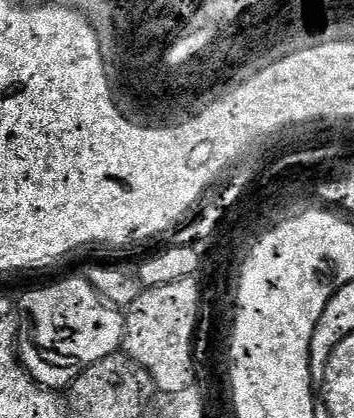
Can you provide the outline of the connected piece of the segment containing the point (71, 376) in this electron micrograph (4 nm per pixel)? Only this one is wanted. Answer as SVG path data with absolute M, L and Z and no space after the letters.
M81 275L58 280L47 288L34 288L20 300L20 331L18 355L26 374L37 384L51 390L62 390L73 383L81 372L102 358L117 353L126 339L126 317L113 304L106 303L102 295Z

